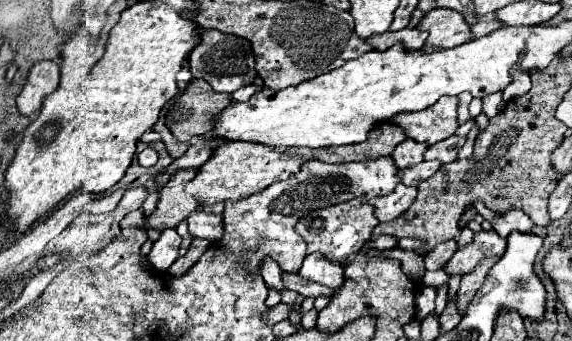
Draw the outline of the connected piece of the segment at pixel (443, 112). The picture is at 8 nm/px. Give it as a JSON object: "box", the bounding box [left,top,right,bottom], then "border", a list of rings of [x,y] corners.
{"box":[389,97,457,145],"border":[[[443,97],[435,103],[435,107],[429,107],[417,113],[395,115],[395,119],[389,119],[389,121],[401,127],[407,133],[407,137],[419,143],[435,145],[451,137],[457,129],[457,99]]]}

